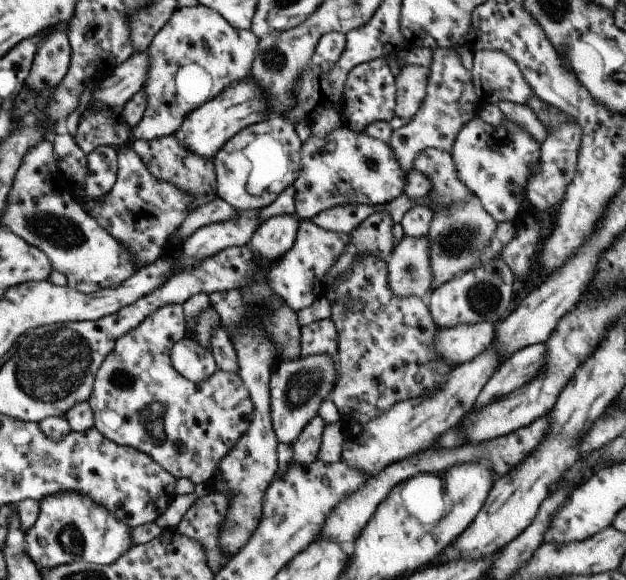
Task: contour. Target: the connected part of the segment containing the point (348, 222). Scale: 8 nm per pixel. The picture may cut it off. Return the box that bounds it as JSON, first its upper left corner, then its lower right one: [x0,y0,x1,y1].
[309,204,373,234]

